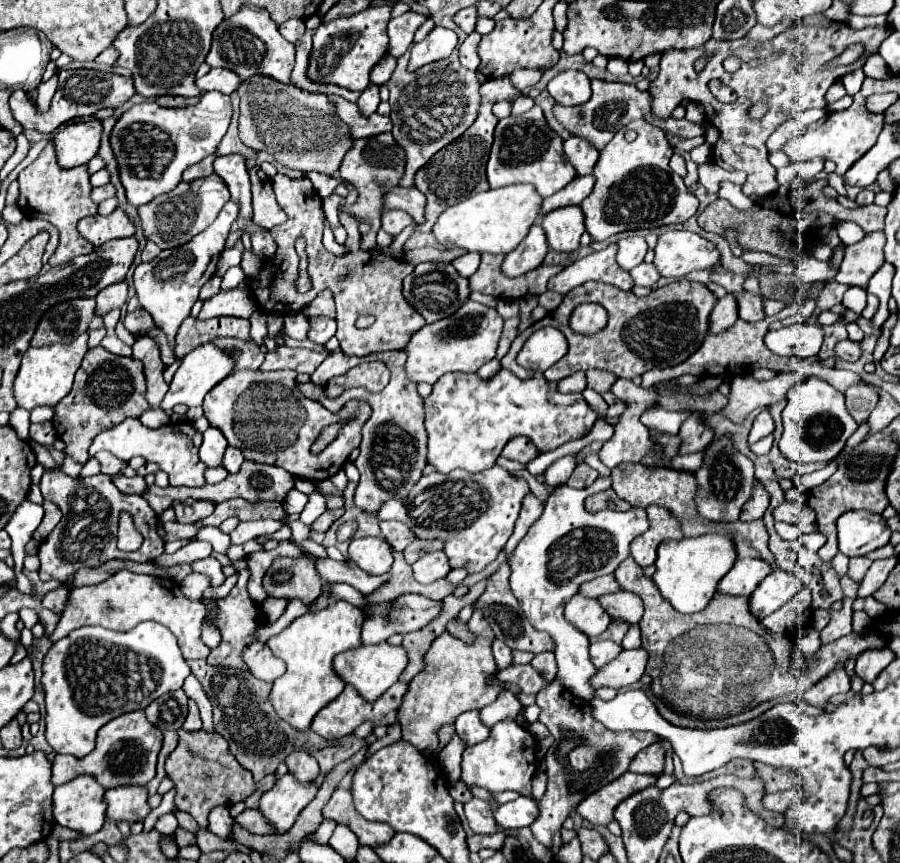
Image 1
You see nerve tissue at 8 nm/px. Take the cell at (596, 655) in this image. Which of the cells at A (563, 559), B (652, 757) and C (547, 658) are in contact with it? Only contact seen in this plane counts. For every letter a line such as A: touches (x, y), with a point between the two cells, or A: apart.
A: touches (589, 657)
B: apart
C: apart

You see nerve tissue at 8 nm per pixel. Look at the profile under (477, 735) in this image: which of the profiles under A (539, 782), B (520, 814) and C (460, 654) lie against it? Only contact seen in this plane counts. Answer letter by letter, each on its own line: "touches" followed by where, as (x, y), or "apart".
A: apart
B: apart
C: touches (463, 713)

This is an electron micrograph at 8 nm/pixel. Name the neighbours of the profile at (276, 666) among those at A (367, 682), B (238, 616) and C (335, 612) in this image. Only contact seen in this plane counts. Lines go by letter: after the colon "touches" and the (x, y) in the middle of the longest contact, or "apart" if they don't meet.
A: apart
B: touches (242, 658)
C: touches (279, 658)

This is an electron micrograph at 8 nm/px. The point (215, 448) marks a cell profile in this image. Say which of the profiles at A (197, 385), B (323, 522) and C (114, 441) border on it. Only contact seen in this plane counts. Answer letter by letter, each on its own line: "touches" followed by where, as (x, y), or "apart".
A: apart
B: apart
C: touches (198, 452)

